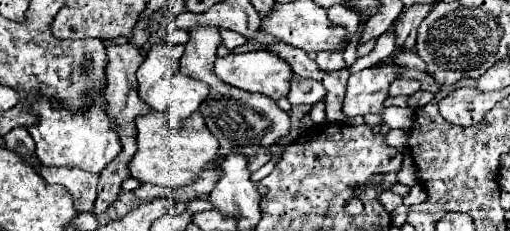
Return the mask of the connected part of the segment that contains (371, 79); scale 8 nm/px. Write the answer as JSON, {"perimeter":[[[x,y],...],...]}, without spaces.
{"perimeter":[[[381,60],[381,64],[383,70],[367,68],[363,72],[351,74],[341,108],[347,118],[383,114],[383,100],[387,98],[387,88],[397,78],[399,66],[391,64],[391,60]]]}

